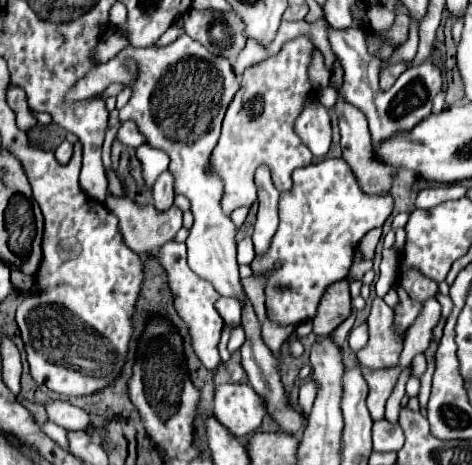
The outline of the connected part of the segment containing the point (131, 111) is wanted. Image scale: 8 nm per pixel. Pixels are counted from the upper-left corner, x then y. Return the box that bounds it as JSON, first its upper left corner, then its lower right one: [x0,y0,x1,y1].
[64,34,246,306]

